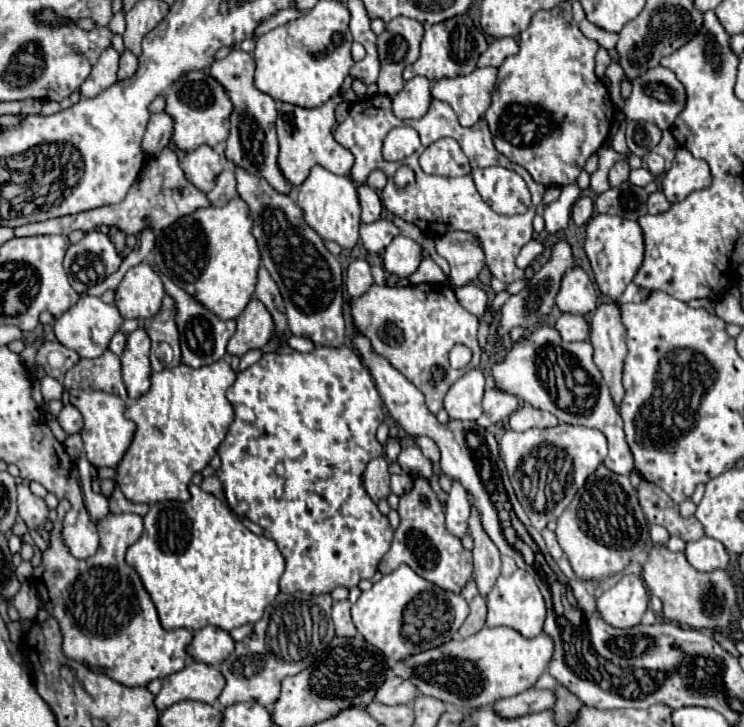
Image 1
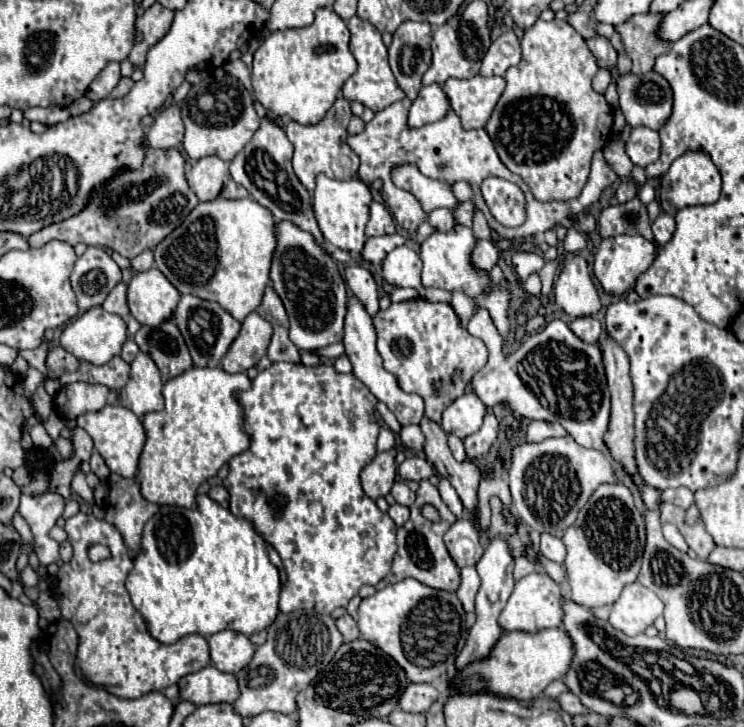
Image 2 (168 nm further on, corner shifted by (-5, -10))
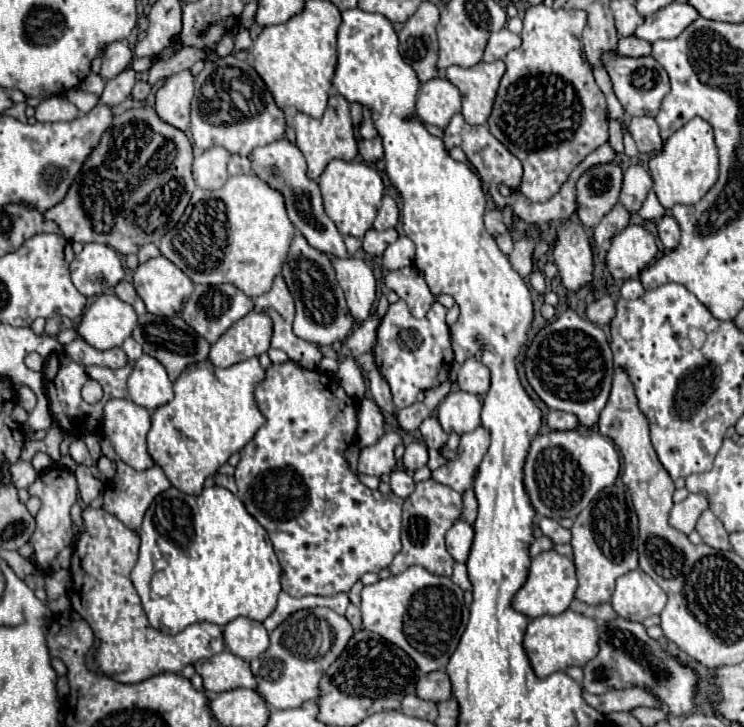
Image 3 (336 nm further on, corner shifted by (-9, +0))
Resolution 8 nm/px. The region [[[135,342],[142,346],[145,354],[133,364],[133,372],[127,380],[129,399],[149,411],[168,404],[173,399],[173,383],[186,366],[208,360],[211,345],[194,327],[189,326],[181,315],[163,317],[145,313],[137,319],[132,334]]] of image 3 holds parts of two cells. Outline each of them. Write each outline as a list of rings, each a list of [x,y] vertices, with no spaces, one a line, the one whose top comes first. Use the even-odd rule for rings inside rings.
[[[145,313],[137,319],[137,325],[132,334],[135,342],[142,346],[143,351],[152,358],[156,358],[166,372],[171,382],[180,376],[186,366],[205,362],[208,360],[211,345],[201,334],[198,334],[194,327],[189,326],[181,315],[163,317],[155,314]]]
[[[144,354],[133,364],[133,372],[127,380],[129,399],[149,411],[168,404],[173,399],[173,382],[168,378],[164,366]]]

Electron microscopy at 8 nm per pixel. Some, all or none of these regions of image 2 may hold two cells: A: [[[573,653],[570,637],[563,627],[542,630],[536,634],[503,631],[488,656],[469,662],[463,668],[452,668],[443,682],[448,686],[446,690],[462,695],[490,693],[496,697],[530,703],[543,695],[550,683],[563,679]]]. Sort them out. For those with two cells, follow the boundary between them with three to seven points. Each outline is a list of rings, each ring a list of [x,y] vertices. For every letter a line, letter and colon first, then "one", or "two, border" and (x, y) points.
A: one

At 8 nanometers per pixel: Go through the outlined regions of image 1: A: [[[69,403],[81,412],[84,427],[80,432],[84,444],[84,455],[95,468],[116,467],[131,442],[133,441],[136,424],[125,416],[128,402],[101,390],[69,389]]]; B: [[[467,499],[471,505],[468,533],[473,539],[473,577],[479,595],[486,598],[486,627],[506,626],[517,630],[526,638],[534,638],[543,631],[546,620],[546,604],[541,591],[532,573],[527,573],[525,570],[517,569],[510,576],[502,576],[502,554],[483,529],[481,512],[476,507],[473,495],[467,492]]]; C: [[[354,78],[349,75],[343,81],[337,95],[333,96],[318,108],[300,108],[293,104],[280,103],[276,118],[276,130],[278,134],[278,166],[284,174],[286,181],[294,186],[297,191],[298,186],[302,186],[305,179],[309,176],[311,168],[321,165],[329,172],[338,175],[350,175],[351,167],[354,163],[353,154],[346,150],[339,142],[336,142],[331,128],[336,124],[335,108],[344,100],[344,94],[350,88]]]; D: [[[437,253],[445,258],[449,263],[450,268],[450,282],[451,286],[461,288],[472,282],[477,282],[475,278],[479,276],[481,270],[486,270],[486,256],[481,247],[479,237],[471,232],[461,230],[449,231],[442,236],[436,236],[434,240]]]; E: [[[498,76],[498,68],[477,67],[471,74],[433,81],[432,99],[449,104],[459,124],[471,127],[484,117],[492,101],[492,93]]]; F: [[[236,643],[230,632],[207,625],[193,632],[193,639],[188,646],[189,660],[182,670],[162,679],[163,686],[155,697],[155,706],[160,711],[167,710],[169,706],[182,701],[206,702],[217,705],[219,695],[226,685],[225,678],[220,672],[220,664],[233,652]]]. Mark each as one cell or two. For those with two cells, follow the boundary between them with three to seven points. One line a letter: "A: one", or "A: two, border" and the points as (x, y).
A: one
B: two, border (501, 575), (496, 579), (486, 597)
C: one
D: one
E: one
F: two, border (189, 660), (203, 661), (218, 668)

